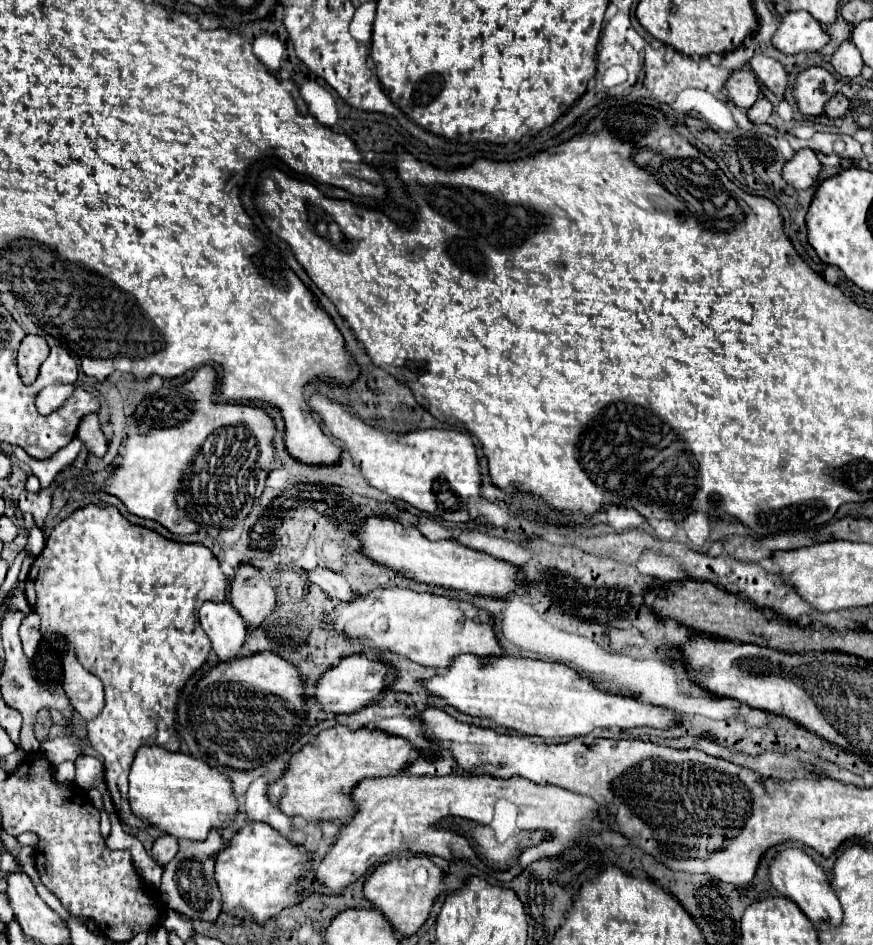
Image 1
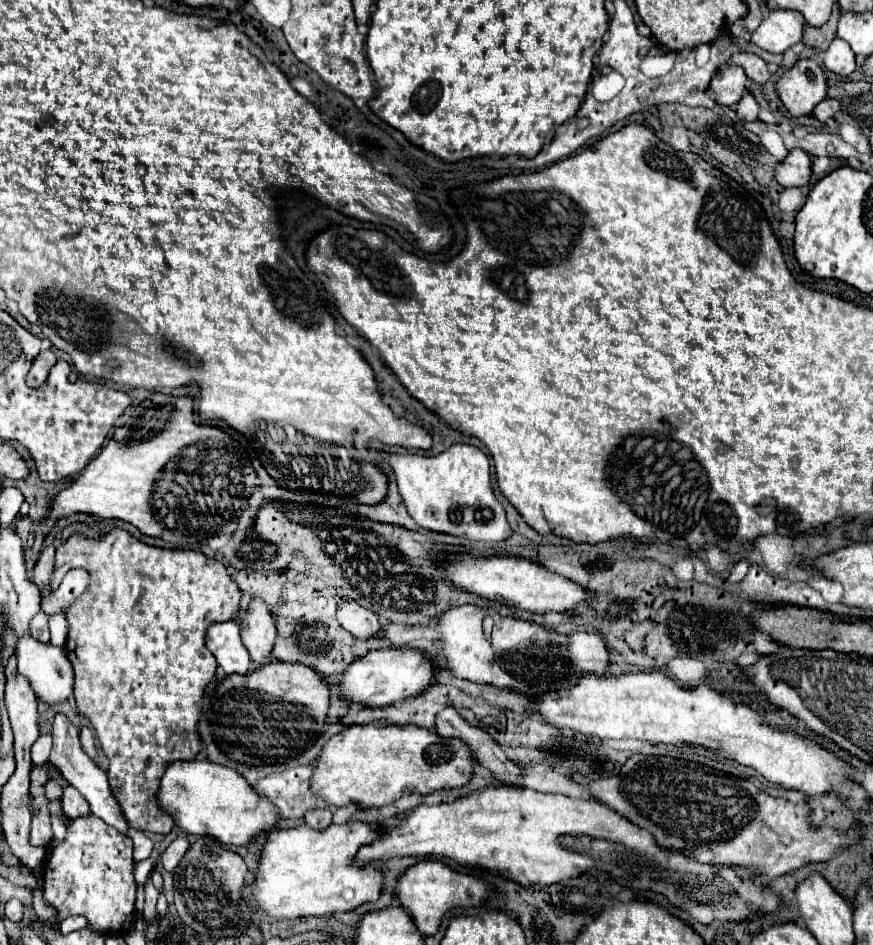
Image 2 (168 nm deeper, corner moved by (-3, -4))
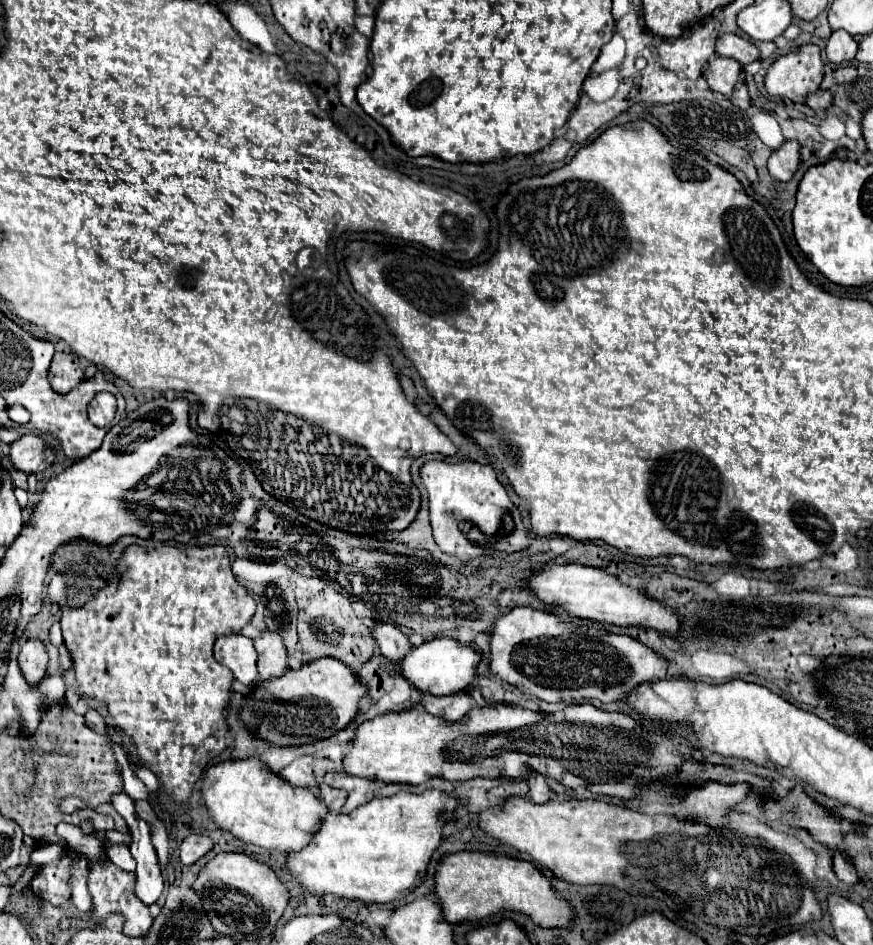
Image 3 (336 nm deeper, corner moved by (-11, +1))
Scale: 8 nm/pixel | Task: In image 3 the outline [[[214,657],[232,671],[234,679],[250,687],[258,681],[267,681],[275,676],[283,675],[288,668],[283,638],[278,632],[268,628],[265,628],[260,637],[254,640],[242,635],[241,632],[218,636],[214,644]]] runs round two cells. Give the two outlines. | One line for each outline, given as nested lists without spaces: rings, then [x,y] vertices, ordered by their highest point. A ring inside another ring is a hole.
[[[265,628],[253,643],[258,655],[258,680],[262,682],[283,675],[288,668],[288,663],[282,636],[278,632]]]
[[[241,632],[218,636],[214,644],[214,657],[225,665],[234,679],[243,685],[252,686],[258,682],[258,655],[253,640]]]

